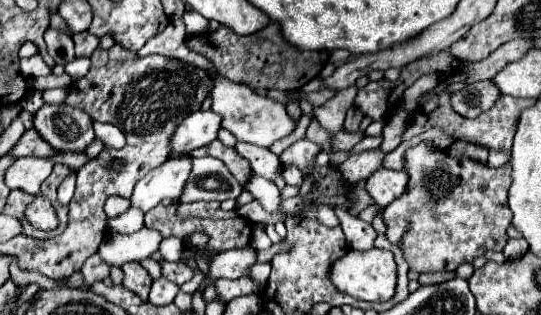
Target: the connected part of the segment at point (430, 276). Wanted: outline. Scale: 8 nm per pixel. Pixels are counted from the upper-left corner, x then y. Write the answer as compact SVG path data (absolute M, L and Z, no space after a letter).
M426 273L426 275L418 277L418 283L420 285L436 285L436 283L444 283L448 279L454 279L454 277L456 277L454 273Z

